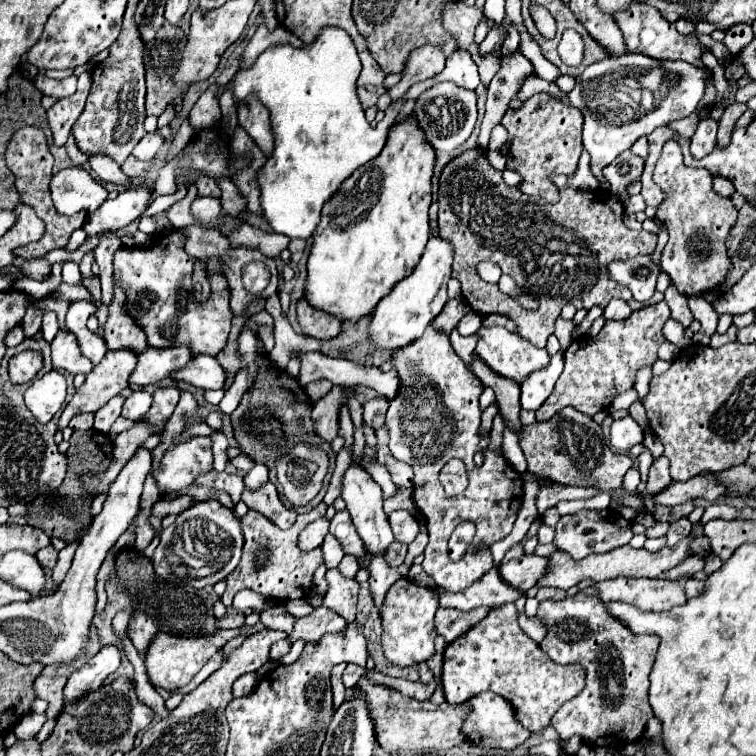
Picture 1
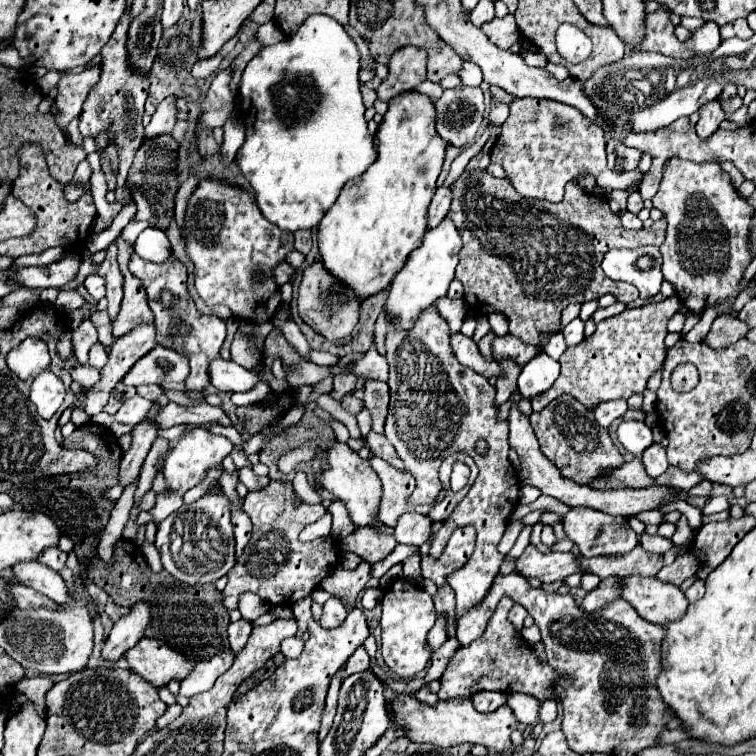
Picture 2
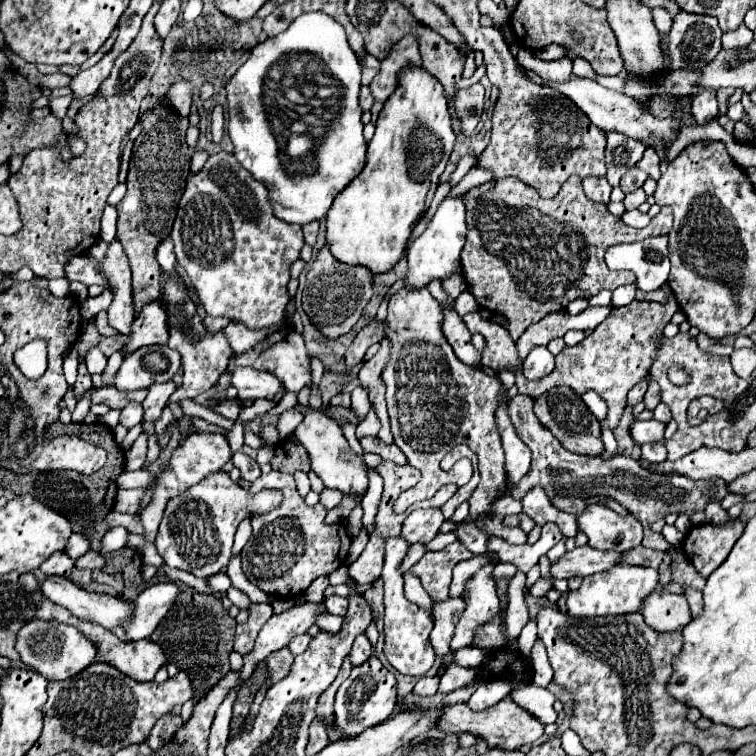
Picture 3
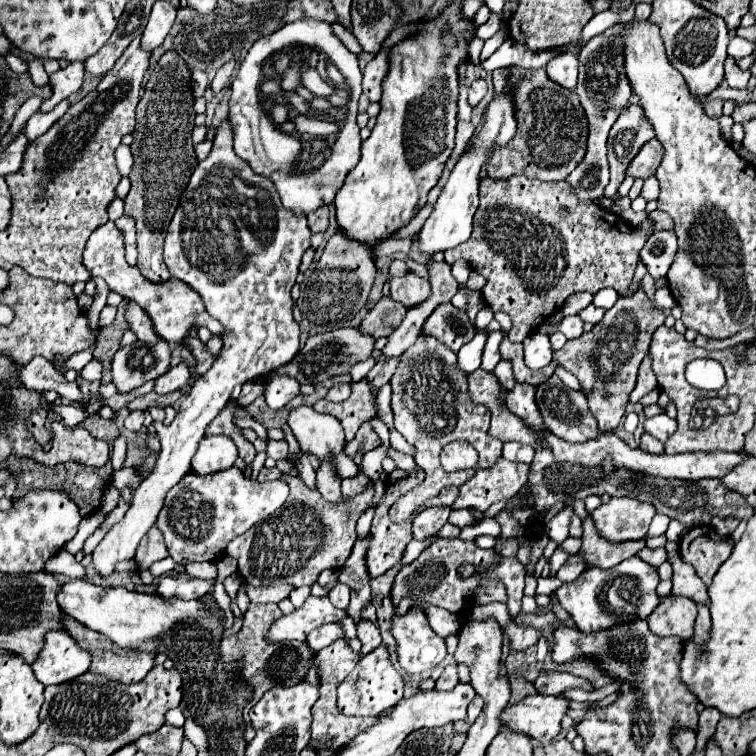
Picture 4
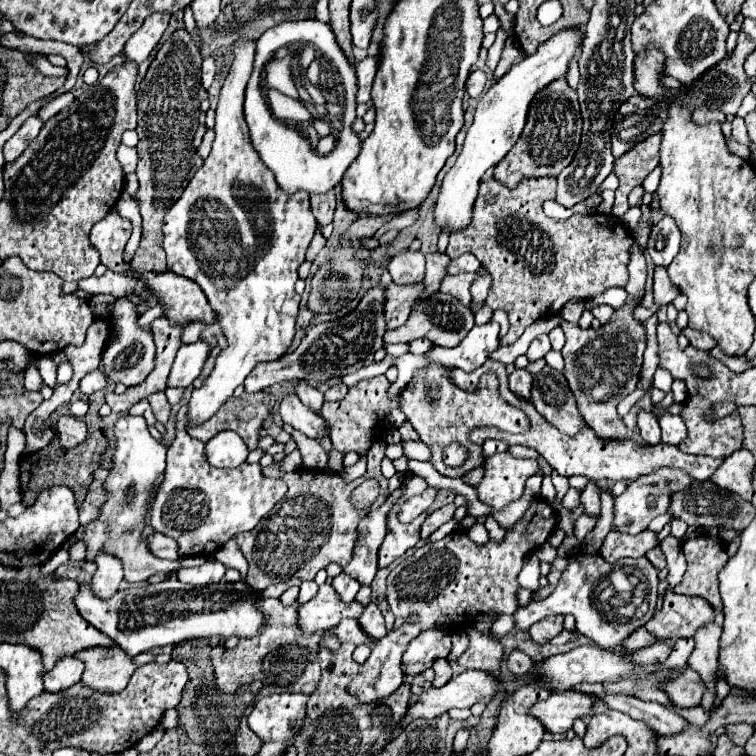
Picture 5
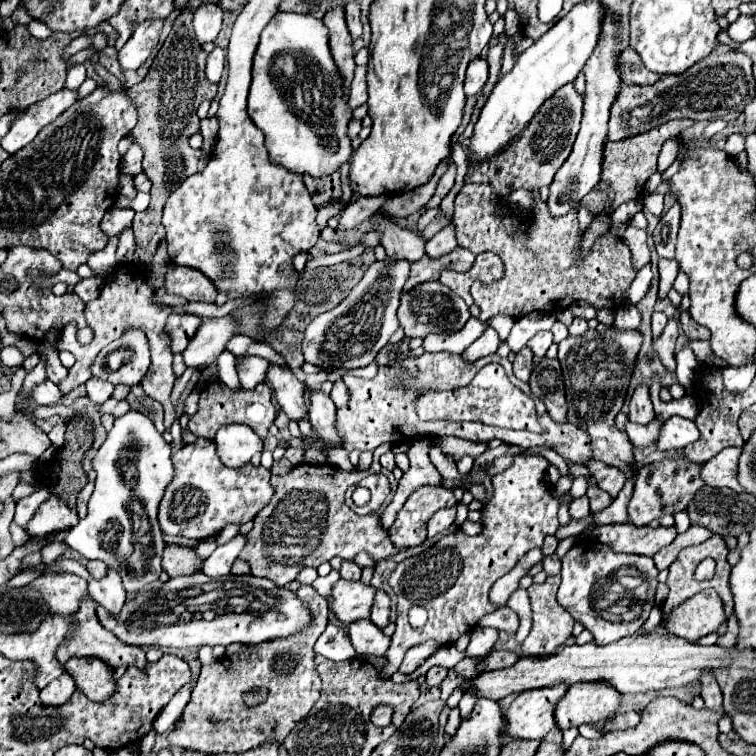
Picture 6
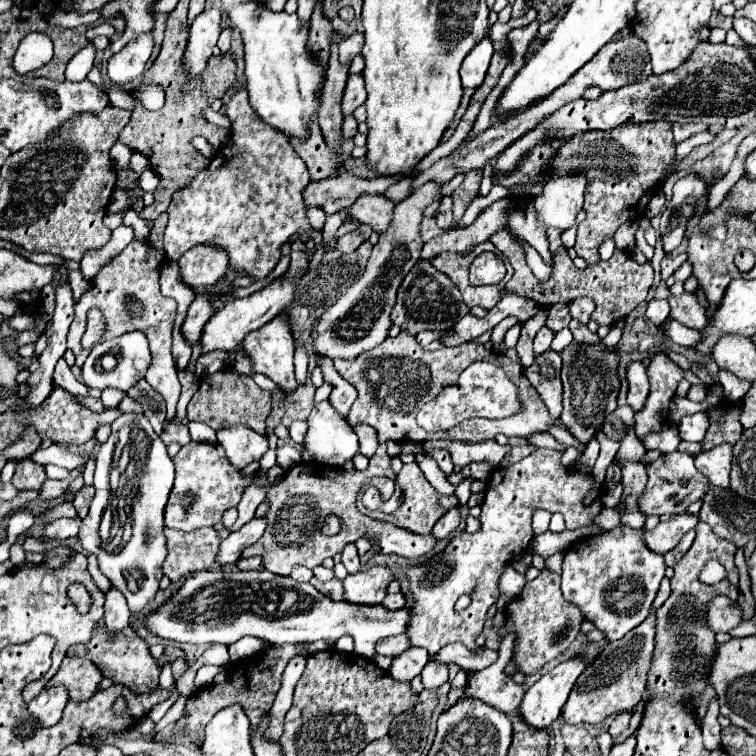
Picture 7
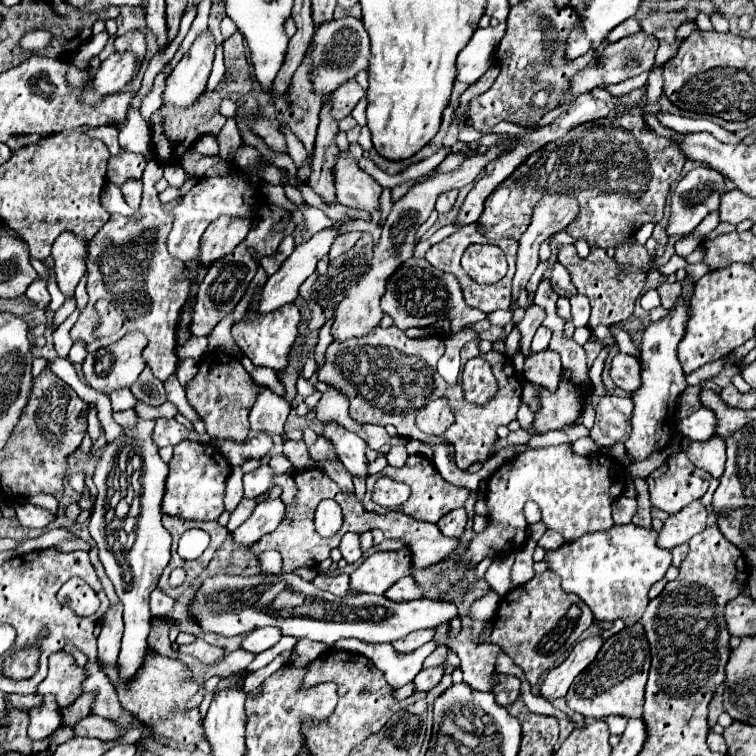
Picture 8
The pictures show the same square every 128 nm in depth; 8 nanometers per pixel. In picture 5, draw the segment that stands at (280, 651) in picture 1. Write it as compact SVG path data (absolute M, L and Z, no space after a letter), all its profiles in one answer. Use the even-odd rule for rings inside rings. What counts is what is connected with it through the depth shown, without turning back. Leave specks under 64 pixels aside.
M342 620L338 626L332 628L332 632L338 634L342 642L352 642L352 644L356 644L356 646L360 646L360 644L366 644L366 646L376 644L376 640L372 640L372 636L368 636L368 634L360 628L358 620Z

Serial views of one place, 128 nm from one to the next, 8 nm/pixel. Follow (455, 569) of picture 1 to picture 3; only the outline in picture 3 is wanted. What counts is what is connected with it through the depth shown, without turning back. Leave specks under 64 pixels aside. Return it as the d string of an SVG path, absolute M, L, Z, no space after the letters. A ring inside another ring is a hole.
M402 288L390 298L386 336L392 340L392 352L382 372L388 414L396 446L406 454L408 462L422 472L422 480L394 502L394 512L402 514L414 502L432 498L445 484L460 487L468 483L473 466L467 458L458 460L448 472L440 468L440 460L448 450L456 444L466 444L478 454L480 484L470 498L470 518L480 518L490 512L496 490L506 478L504 450L494 422L500 382L490 378L484 370L466 366L456 358L440 330L440 318L442 308L426 288L416 288L416 292ZM462 526L458 530L454 530L456 536L460 538L460 542L464 542L466 548L470 548L472 554L486 554L486 540L488 534L482 532L480 528L472 528L472 526ZM492 566L478 570L466 584L466 610L456 624L456 632L452 638L452 650L468 648L476 640L476 628L494 620L500 612L500 600L496 594L496 586L492 580Z

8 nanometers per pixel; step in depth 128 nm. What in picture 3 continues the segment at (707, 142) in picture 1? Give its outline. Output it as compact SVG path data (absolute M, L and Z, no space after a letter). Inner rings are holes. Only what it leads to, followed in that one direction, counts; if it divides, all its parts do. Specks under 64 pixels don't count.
M696 88L696 92L692 92L692 114L696 124L706 124L718 116L716 92L712 92L712 88Z

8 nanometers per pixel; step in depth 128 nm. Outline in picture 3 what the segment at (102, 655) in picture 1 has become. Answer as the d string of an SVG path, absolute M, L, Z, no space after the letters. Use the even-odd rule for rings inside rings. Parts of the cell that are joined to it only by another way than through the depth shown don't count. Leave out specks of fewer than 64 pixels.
M160 582L146 588L136 600L134 600L134 616L128 624L122 628L126 630L130 640L142 640L148 638L160 620L168 614L168 608L176 602L176 596L180 596L180 588L174 582Z

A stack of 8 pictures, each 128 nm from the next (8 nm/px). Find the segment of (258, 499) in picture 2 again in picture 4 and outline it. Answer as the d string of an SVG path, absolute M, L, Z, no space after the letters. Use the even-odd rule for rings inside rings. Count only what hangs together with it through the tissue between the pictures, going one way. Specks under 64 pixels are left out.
M262 468L258 478L286 480L290 496L280 512L274 512L268 520L262 520L256 528L250 528L228 544L226 554L238 560L244 580L252 586L278 586L286 582L298 588L316 582L318 574L326 568L342 568L356 540L356 520L368 510L374 498L374 484L368 482L364 492L332 504L322 498L318 488L310 490L298 476L282 474L278 468Z

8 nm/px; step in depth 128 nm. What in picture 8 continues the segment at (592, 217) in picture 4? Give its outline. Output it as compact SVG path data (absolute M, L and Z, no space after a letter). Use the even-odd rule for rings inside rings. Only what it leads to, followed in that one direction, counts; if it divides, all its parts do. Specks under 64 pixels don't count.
M562 246L558 252L558 262L568 268L572 282L578 288L578 294L588 296L588 300L590 300L590 306L592 306L592 314L590 314L590 322L588 322L590 328L596 328L598 324L614 326L632 316L634 302L642 294L642 288L646 282L646 274L642 270L630 268L630 270L626 270L626 274L618 274L614 258L608 258L604 248L602 250L592 248L588 258L580 258L574 246Z

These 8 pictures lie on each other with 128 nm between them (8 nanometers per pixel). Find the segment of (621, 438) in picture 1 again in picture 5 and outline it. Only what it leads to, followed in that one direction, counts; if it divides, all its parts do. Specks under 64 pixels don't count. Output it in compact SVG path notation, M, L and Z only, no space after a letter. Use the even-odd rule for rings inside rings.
M666 414L658 422L660 422L660 428L662 428L662 442L678 446L680 442L686 440L688 430L686 430L686 424L684 424L684 420L680 416Z

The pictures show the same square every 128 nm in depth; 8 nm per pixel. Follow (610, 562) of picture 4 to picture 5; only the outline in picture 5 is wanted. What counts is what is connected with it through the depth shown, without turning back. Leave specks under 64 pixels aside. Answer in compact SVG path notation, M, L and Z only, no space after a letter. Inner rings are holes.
M588 480L586 487L581 494L580 501L584 506L585 514L588 514L590 516L600 515L600 494L594 480ZM652 530L640 532L636 536L628 536L622 532L610 532L604 538L604 544L600 548L600 554L608 560L608 562L616 562L620 558L640 558L644 556L648 550L658 546L658 534Z

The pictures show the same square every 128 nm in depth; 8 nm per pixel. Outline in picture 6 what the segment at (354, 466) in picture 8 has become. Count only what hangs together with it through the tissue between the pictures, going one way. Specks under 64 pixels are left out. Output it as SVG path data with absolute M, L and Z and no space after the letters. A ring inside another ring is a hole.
M312 392L310 400L312 400L312 404L308 410L308 418L310 418L314 436L308 436L308 438L291 437L288 440L288 446L298 446L304 452L314 450L320 454L328 454L330 448L342 448L340 434L336 432L336 406L334 406L334 402L330 400L330 396L326 396L322 392Z

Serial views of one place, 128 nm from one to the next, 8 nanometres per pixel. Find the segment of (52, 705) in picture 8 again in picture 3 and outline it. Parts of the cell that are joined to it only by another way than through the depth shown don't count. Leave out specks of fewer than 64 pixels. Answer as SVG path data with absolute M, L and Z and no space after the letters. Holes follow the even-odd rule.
M32 620L28 622L16 640L16 650L22 656L22 662L36 670L40 676L44 676L48 682L54 680L66 680L70 676L76 676L84 668L88 668L96 660L96 646L78 632L74 626L60 624L60 622L46 622L46 620Z

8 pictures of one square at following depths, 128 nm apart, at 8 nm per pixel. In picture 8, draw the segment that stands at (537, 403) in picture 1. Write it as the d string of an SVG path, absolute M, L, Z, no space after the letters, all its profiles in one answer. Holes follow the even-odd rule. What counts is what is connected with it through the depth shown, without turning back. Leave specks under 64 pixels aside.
M540 326L534 334L534 340L532 340L532 346L530 346L530 352L542 352L548 348L550 344L550 338L552 338L552 330L546 328L546 326Z

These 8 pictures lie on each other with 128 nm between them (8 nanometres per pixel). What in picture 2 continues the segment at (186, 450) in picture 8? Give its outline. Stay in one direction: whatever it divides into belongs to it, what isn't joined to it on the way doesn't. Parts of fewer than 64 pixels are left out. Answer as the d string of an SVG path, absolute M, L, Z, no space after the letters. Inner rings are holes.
M212 492L192 504L184 504L180 512L174 512L158 524L154 544L162 556L164 570L168 570L176 580L188 584L216 582L236 564L232 502L224 492Z

